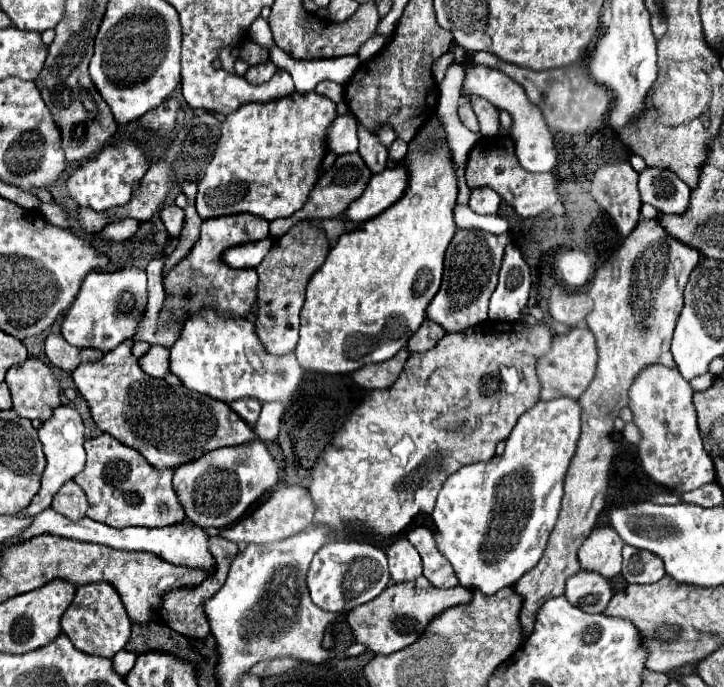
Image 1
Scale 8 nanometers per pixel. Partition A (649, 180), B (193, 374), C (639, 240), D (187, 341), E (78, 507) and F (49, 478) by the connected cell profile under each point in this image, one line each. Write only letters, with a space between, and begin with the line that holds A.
A
B D
C
E
F

